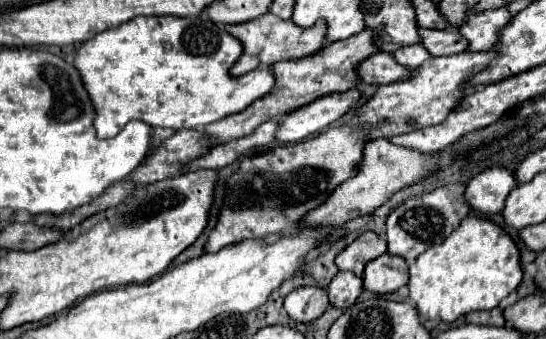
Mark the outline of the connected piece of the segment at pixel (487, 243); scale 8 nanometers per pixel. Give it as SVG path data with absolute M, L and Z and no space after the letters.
M469 216L451 236L415 260L407 286L409 300L417 304L421 318L455 322L469 312L497 308L521 284L521 278L519 250L507 232L485 218Z

